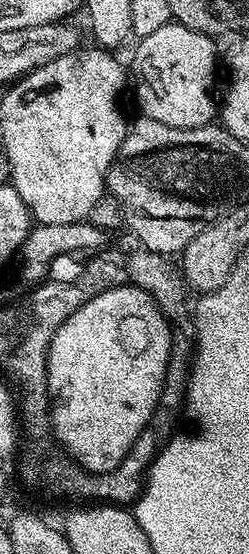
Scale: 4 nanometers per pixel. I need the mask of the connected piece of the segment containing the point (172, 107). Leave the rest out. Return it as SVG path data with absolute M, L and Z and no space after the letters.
M170 20L151 35L140 39L137 59L131 66L131 82L137 85L140 113L171 128L199 128L215 118L213 77L217 74L217 46L212 37Z

